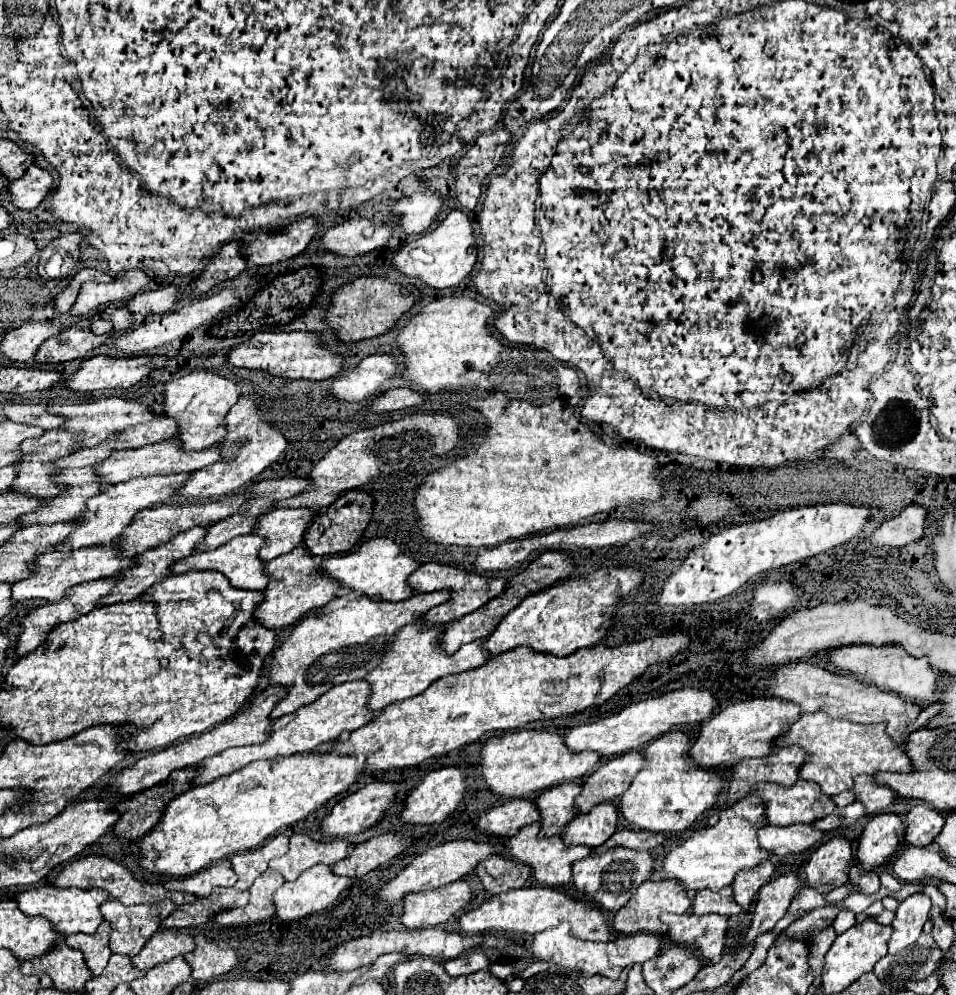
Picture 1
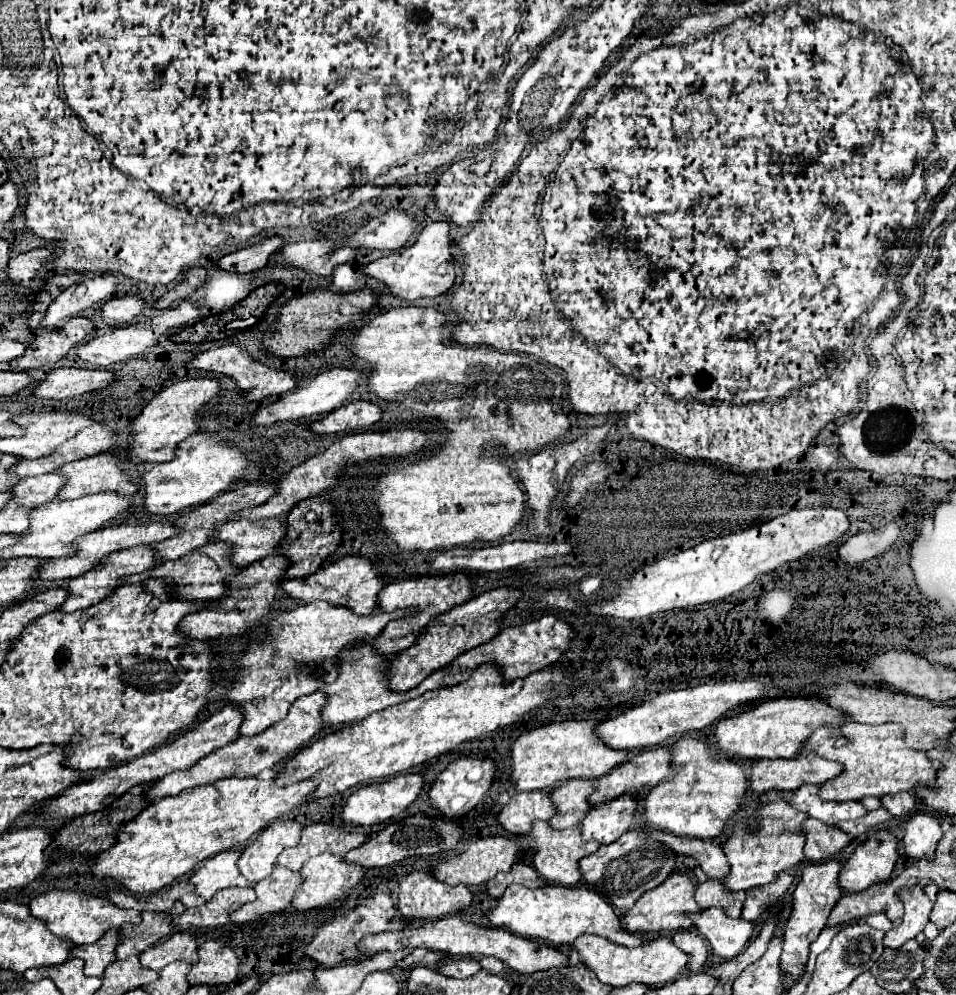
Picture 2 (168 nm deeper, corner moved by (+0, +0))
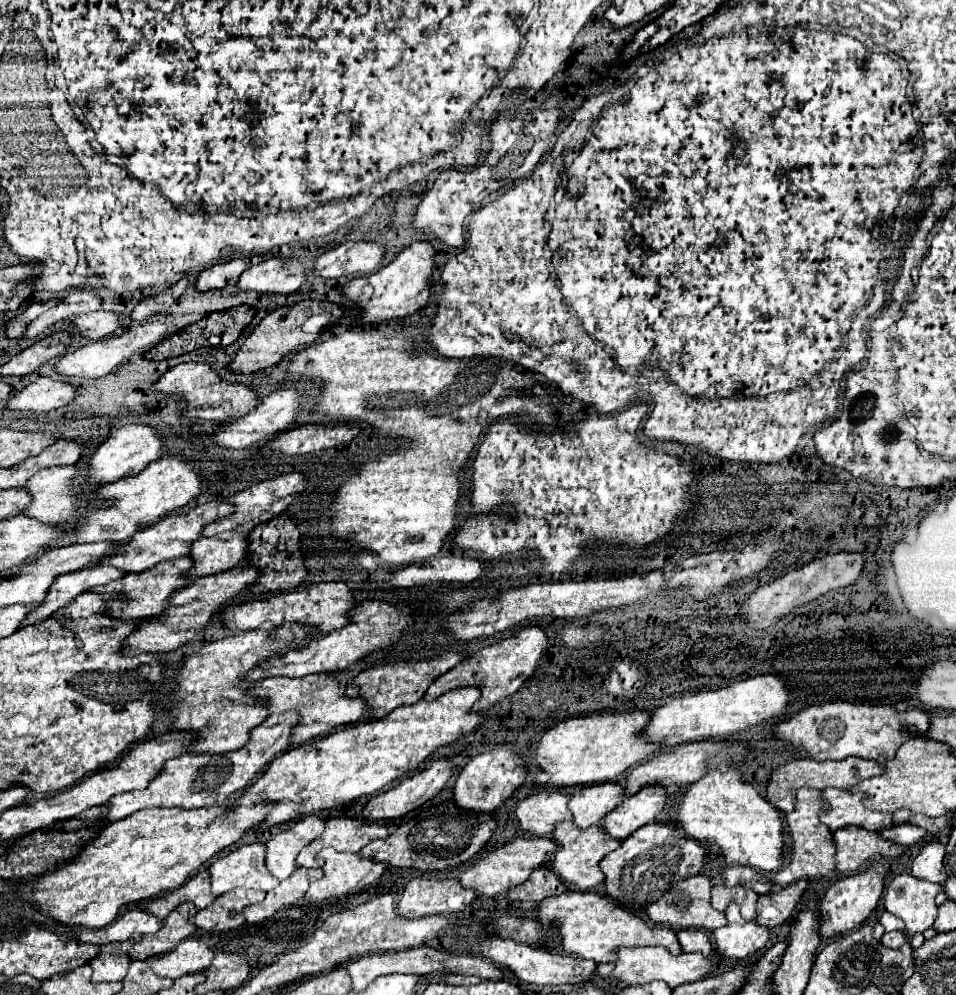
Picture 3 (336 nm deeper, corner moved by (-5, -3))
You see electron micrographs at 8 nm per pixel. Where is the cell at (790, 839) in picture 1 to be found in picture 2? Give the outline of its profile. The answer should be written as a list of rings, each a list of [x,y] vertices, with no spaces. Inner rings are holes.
[[[808,819],[804,823],[804,835],[806,835],[804,855],[812,863],[834,859],[840,855],[844,847],[852,843],[852,837],[842,833],[842,829],[820,823],[816,819]]]

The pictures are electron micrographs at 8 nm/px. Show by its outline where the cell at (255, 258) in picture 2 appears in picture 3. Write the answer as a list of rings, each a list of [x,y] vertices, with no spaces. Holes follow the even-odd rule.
[[[237,258],[237,260],[215,264],[199,274],[197,290],[213,290],[213,288],[225,288],[229,284],[237,284],[239,276],[247,268],[249,268],[249,258]]]

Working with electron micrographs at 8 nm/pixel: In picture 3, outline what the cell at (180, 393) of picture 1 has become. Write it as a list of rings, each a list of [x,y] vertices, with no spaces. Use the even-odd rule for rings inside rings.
[[[127,424],[117,432],[113,432],[109,440],[105,440],[99,446],[99,450],[89,458],[89,464],[91,464],[89,482],[107,484],[125,476],[135,476],[141,470],[145,470],[151,462],[163,458],[163,454],[165,454],[165,438],[157,432],[157,428],[149,424]]]

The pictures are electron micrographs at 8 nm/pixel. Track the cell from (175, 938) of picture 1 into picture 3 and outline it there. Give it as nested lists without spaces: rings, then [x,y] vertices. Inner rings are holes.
[[[187,938],[187,940],[181,940],[175,950],[155,956],[151,960],[151,970],[157,976],[179,978],[183,974],[195,974],[195,972],[207,970],[211,960],[213,960],[213,952],[205,942]]]

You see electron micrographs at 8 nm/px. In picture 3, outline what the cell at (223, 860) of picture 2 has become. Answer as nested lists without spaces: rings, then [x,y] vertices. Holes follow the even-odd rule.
[[[253,842],[235,848],[227,856],[215,860],[209,866],[211,874],[211,894],[221,896],[233,888],[255,888],[269,892],[279,884],[271,874],[267,874],[263,864],[263,844]]]

